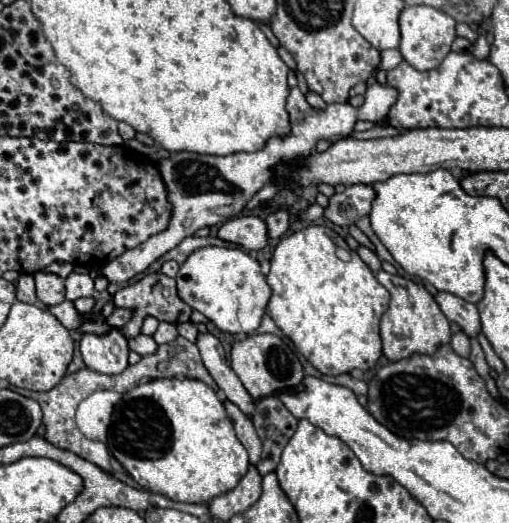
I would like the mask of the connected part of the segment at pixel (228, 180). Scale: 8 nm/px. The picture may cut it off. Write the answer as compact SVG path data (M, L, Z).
M373 83L369 85L365 93L365 101L359 107L353 107L351 103L331 103L323 111L313 109L299 87L293 87L287 97L287 113L291 121L291 133L285 137L271 137L263 149L253 153L233 153L225 157L215 155L199 155L199 153L171 153L167 159L159 159L157 169L163 177L163 183L167 185L167 201L173 207L169 227L155 237L149 237L145 243L137 245L135 249L125 251L117 259L109 261L107 265L99 267L97 271L91 271L91 277L97 277L103 273L111 283L121 283L133 279L137 273L145 271L155 259L177 247L185 237L193 235L195 231L203 227L211 227L217 223L223 223L235 215L239 215L245 205L251 201L251 197L263 189L267 183L271 183L277 177L275 167L279 163L291 165L299 157L307 157L313 153L317 141L327 139L329 143L337 143L339 139L347 139L353 133L353 127L357 121L373 121L379 123L387 117L391 105L397 101L397 89L389 85Z

